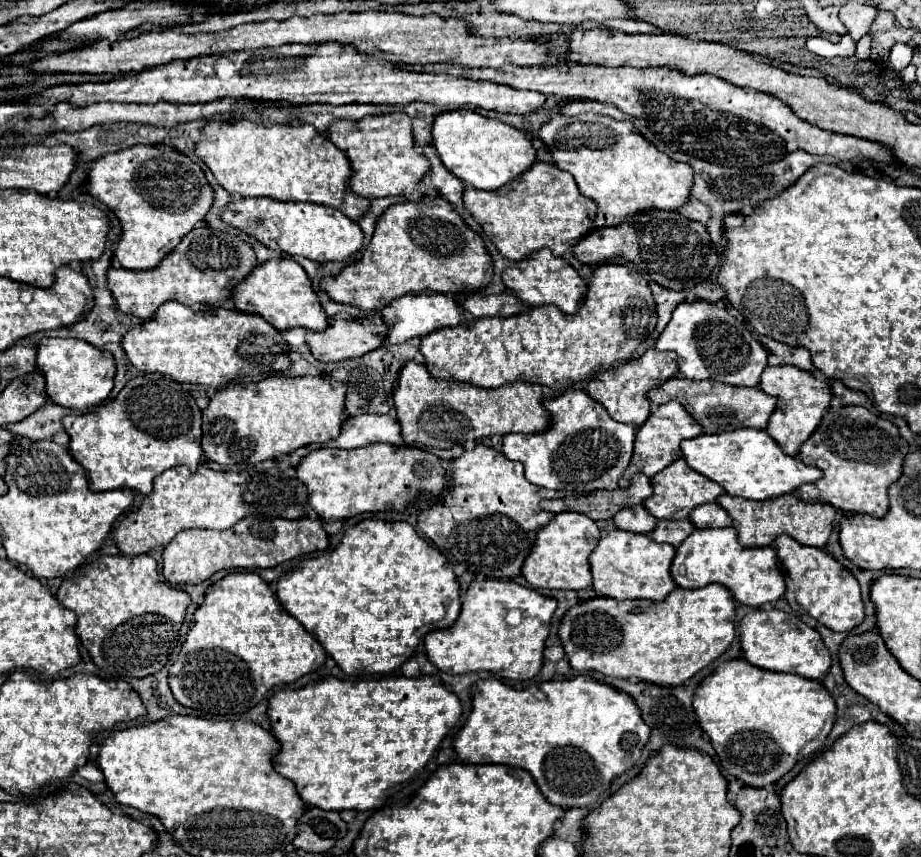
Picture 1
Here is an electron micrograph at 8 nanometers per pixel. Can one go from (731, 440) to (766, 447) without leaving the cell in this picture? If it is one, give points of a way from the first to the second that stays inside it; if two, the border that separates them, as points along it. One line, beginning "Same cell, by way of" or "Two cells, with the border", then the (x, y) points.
Same cell, by way of (753, 437), (764, 449)

